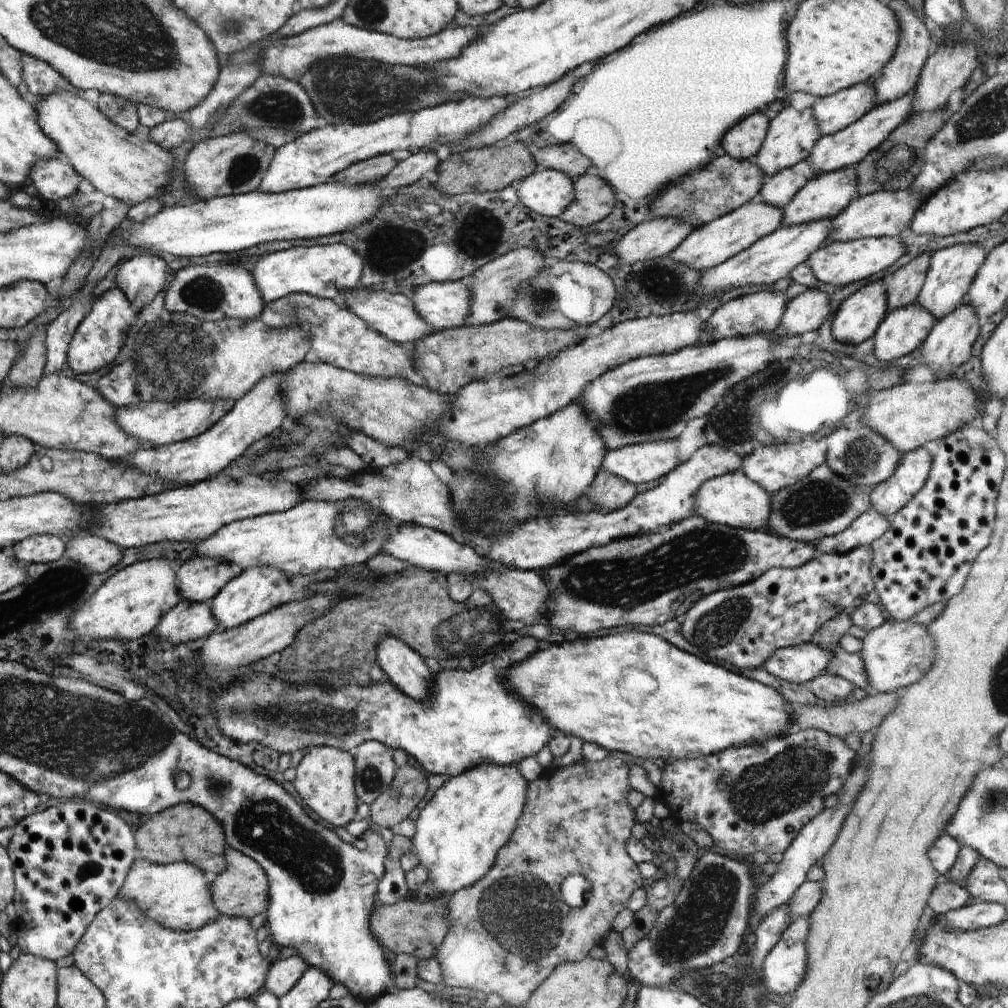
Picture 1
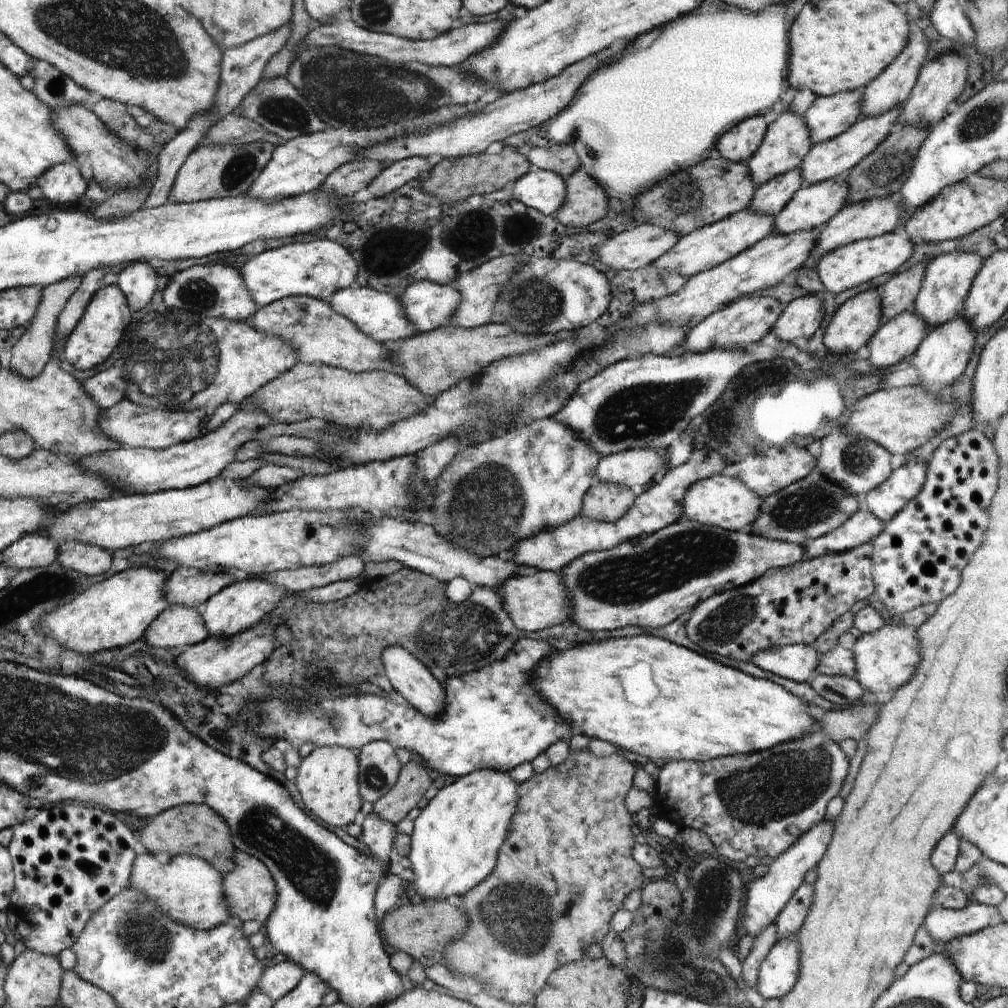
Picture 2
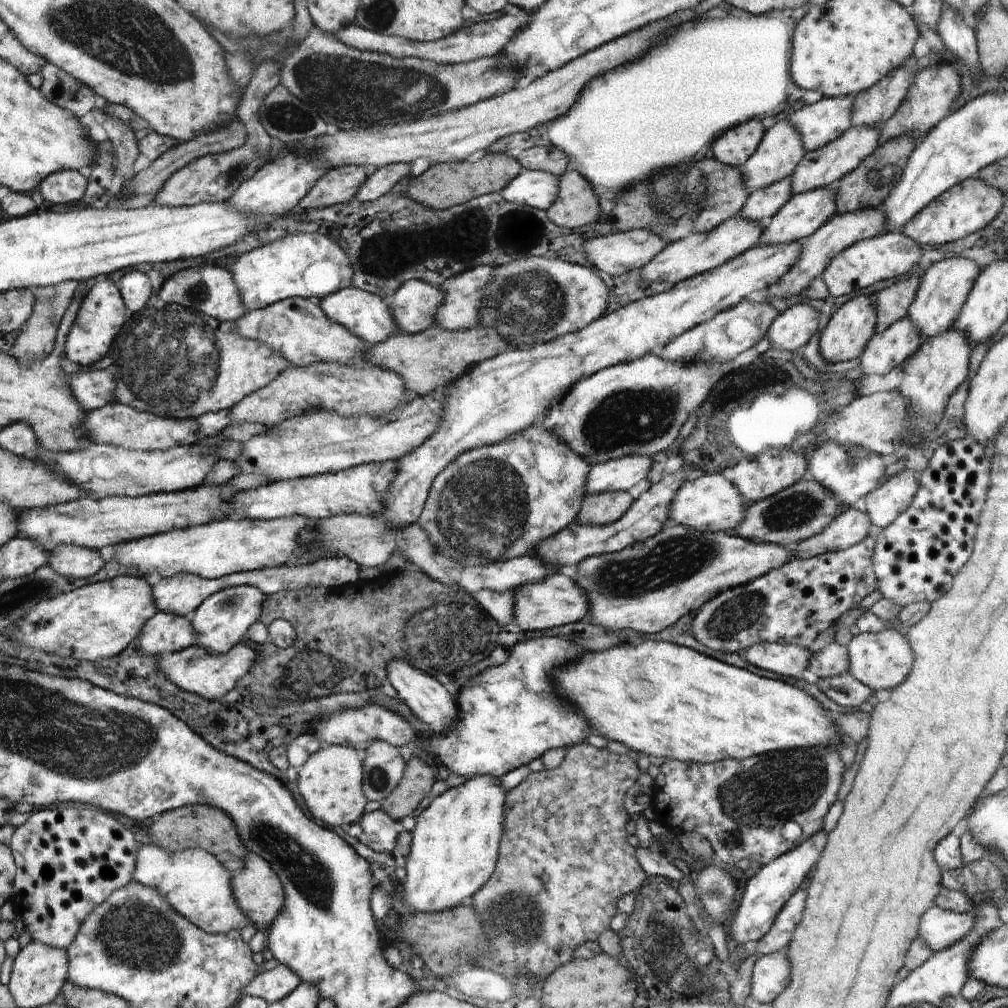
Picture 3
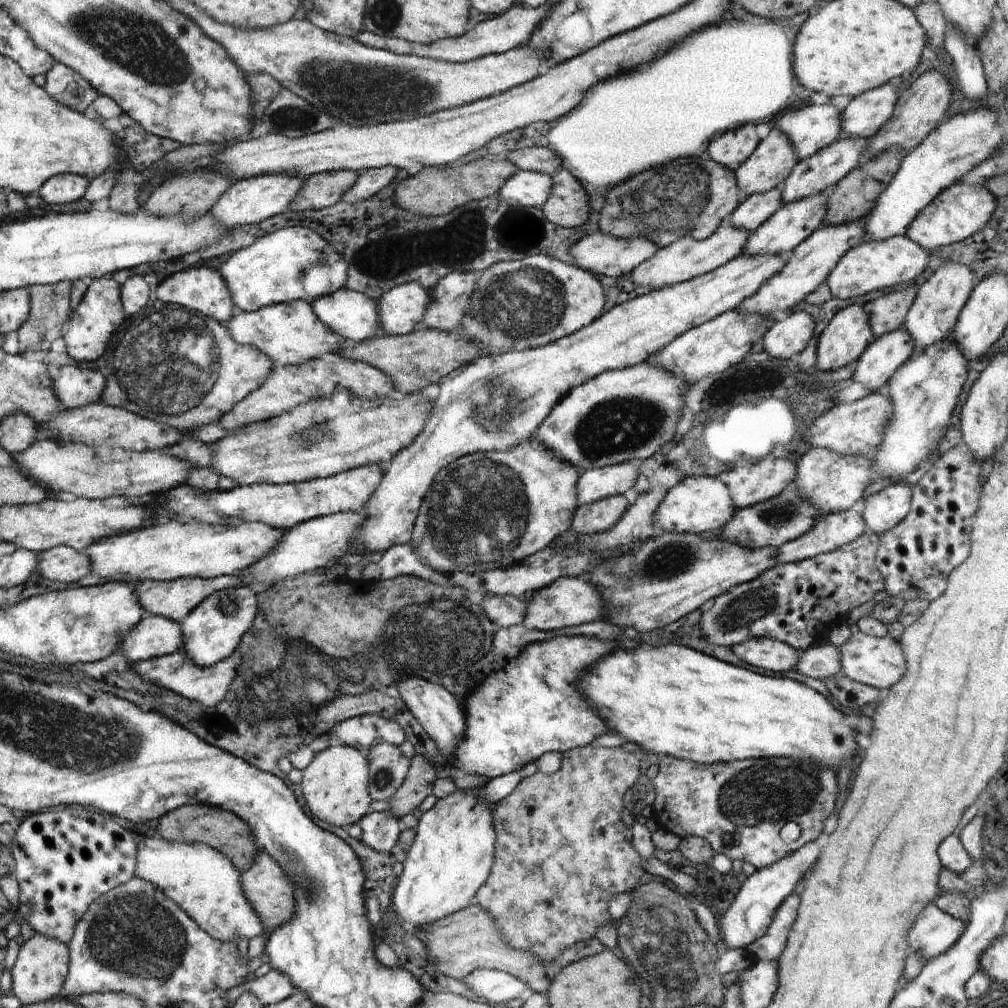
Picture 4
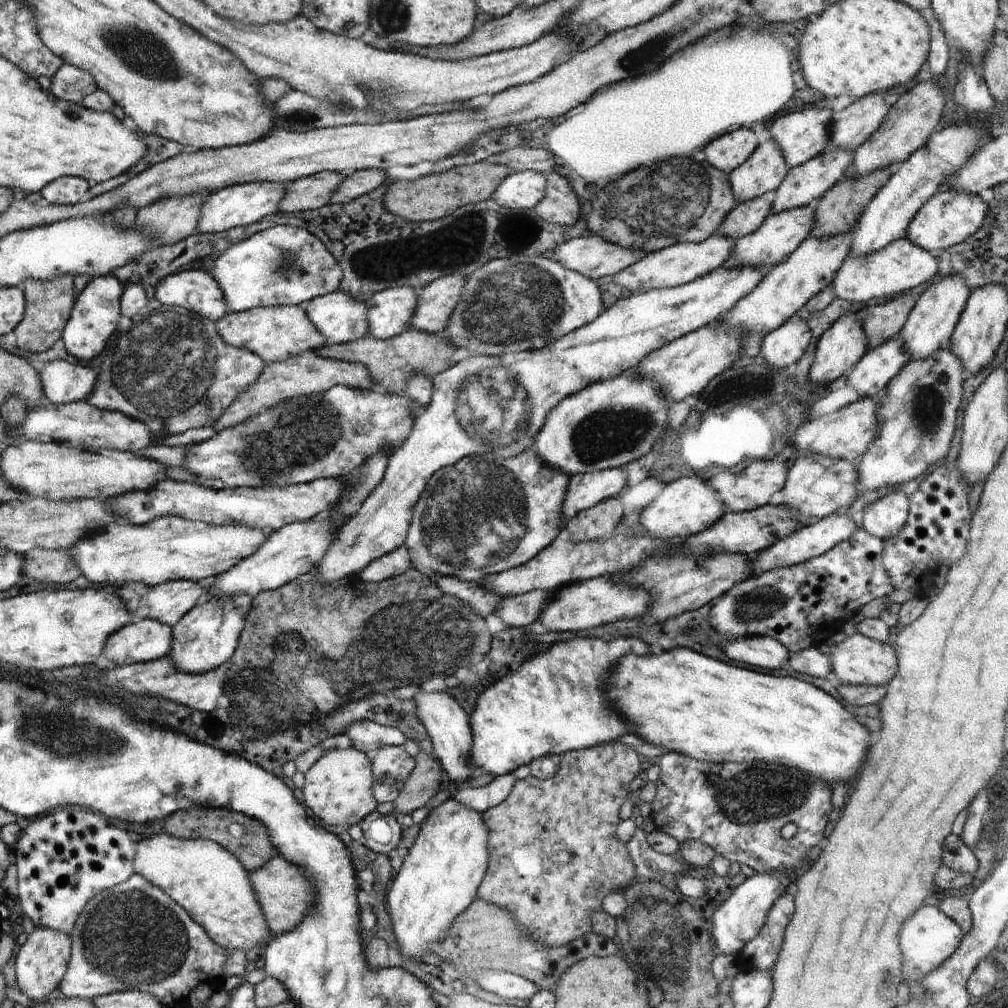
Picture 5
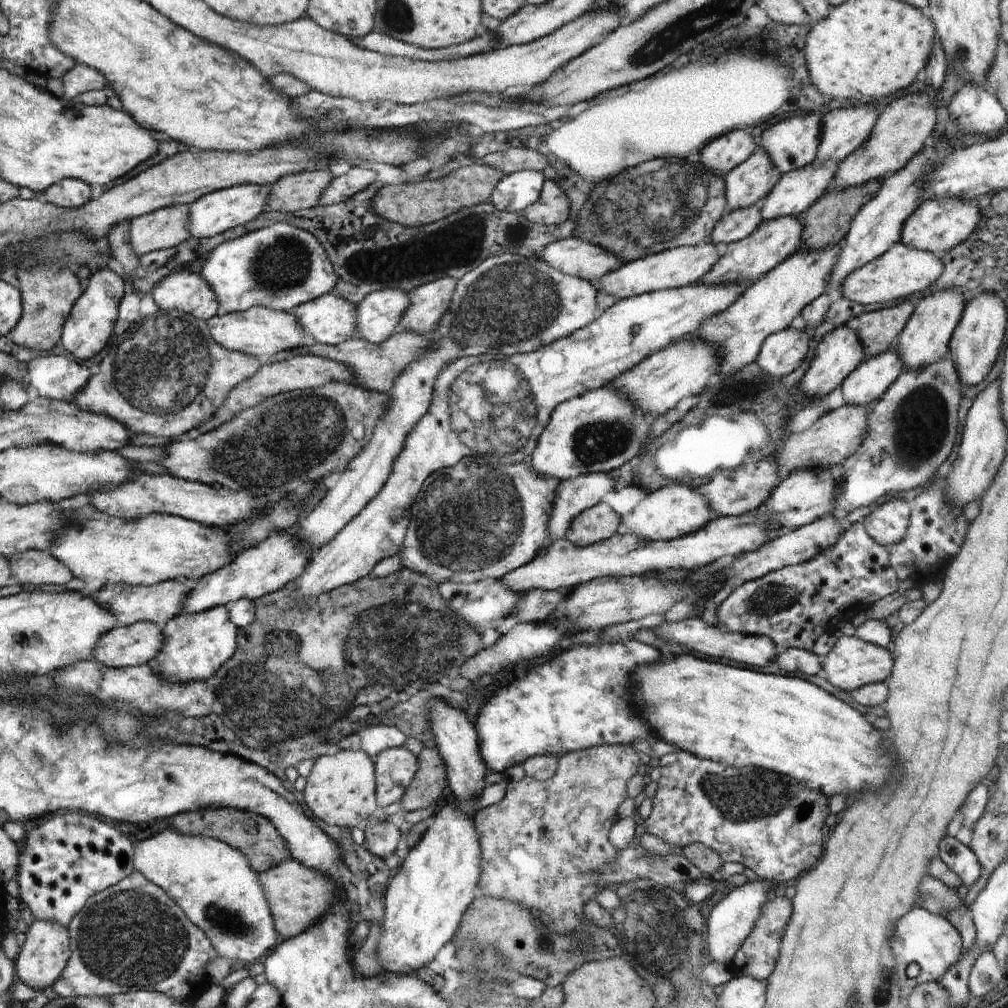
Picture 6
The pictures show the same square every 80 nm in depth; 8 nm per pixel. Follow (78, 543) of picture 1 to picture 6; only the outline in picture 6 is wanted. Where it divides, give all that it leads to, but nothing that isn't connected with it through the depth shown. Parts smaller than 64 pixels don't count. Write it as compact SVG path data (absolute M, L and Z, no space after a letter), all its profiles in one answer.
M29 550L10 557L13 578L11 583L55 584L62 589L72 580L73 572L52 553Z

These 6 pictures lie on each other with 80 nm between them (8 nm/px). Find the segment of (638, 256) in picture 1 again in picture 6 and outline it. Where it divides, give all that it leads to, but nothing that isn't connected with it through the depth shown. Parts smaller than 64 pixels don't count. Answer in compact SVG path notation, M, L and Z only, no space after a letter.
M574 236L550 243L540 258L553 269L590 282L625 264L613 252Z

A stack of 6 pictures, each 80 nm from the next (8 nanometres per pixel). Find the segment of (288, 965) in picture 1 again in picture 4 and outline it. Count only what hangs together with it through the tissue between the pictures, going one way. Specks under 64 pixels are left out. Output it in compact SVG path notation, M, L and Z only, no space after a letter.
M272 969L260 977L252 976L246 982L238 984L238 990L230 994L236 1001L243 993L253 994L263 1005L273 1005L297 991L288 975L278 969Z

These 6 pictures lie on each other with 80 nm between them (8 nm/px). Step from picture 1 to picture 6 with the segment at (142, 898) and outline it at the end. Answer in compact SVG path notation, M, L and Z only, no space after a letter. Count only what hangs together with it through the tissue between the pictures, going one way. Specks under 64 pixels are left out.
M172 828L138 843L136 867L176 901L190 922L198 925L219 956L234 958L241 966L262 961L280 936L259 881L241 851L202 835L183 835Z

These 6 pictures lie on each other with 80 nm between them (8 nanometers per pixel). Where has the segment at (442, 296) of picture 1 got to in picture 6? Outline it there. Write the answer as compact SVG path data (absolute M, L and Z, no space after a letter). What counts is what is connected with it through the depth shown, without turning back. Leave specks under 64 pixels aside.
M381 290L367 294L356 305L356 335L374 344L382 344L399 329L399 322L410 306L409 293Z

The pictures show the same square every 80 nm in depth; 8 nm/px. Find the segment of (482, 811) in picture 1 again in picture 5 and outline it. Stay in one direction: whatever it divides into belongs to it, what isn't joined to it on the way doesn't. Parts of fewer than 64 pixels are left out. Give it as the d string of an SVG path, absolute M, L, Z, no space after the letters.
M453 798L433 808L422 822L420 832L403 858L402 866L394 875L387 894L388 917L393 924L396 940L401 946L398 952L406 955L408 961L420 961L422 953L432 951L445 937L446 931L449 932L455 918L474 902L480 883L487 873L487 838L487 826L484 824L482 813Z

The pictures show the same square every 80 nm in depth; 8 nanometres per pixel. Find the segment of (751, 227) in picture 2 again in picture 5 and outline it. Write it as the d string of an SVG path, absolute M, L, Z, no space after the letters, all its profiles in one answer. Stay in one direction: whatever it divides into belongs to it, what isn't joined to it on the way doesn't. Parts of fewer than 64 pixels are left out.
M716 232L701 243L676 243L659 251L646 253L638 262L615 274L611 280L623 289L628 289L631 294L650 289L677 287L722 267L735 247L735 242L736 239Z

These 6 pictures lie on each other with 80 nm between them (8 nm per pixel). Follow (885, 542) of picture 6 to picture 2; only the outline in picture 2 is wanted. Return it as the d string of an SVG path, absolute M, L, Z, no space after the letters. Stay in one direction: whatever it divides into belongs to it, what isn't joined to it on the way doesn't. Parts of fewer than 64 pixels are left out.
M910 457L896 467L892 474L880 485L866 494L869 511L880 521L888 522L900 512L910 500L922 490L928 461Z

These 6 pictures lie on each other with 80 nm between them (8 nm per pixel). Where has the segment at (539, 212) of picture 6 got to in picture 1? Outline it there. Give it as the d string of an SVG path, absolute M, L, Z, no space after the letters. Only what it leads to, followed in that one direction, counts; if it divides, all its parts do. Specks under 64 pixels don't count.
M590 172L574 180L574 201L558 216L576 227L590 227L614 210L614 191L600 176Z

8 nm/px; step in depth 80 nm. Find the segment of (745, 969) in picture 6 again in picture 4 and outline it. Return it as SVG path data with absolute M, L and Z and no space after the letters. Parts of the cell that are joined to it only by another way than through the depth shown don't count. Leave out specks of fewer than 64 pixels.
M795 892L789 894L776 909L775 916L762 938L756 939L745 950L751 962L778 959L787 943L789 930L797 917L800 897Z

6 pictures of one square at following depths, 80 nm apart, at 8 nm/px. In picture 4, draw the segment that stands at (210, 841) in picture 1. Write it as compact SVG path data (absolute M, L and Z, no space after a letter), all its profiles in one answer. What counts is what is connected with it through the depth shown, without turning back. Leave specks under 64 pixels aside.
M203 802L200 804L193 803L192 805L184 805L174 809L170 813L166 813L164 817L159 818L156 833L168 842L204 843L214 847L216 850L221 851L222 854L225 854L241 873L250 868L253 858L260 853L260 850L255 846L251 838L248 825L238 815L230 811L223 811L221 807L205 805Z

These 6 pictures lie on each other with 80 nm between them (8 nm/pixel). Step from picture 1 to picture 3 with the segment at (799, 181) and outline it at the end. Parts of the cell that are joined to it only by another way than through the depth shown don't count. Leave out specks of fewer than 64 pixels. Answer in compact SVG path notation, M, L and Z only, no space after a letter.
M785 176L770 186L749 194L739 214L748 220L758 222L765 218L772 218L791 199L792 195L791 176Z

